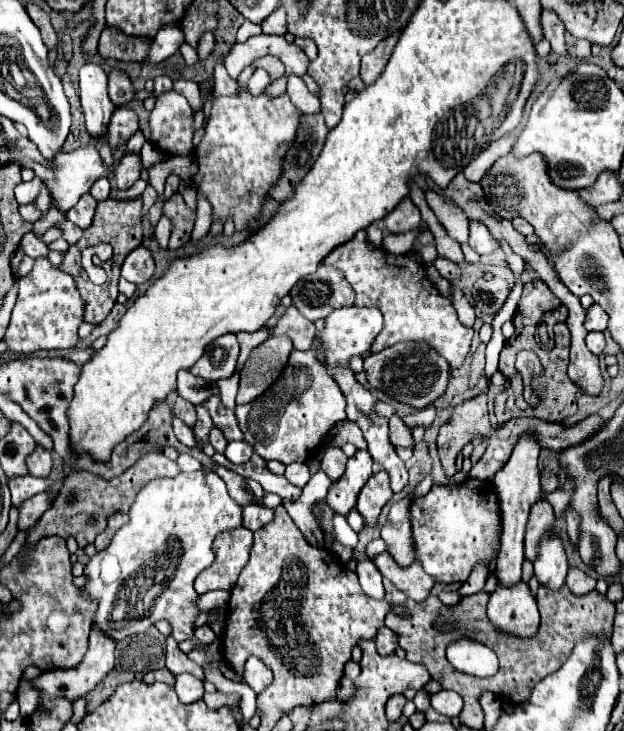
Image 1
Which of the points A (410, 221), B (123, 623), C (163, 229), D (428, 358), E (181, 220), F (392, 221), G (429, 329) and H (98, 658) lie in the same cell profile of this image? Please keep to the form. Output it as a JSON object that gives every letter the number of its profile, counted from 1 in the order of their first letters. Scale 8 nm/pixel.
{"A":1,"B":2,"C":3,"D":4,"E":5,"F":1,"G":6,"H":7}

